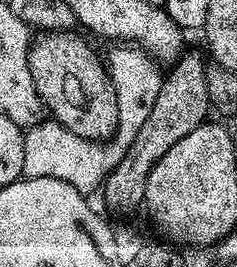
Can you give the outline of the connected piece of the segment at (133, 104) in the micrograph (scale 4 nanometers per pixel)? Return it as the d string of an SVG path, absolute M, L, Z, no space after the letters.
M115 45L105 55L105 66L111 72L111 80L117 93L117 129L106 141L96 141L77 137L60 123L44 121L25 131L25 169L28 179L37 177L53 177L57 181L65 181L73 185L73 189L84 193L98 192L107 174L121 161L121 157L133 145L133 137L141 129L141 124L149 118L153 104L157 102L157 93L161 93L161 85L165 78L160 64L152 59L138 45Z

